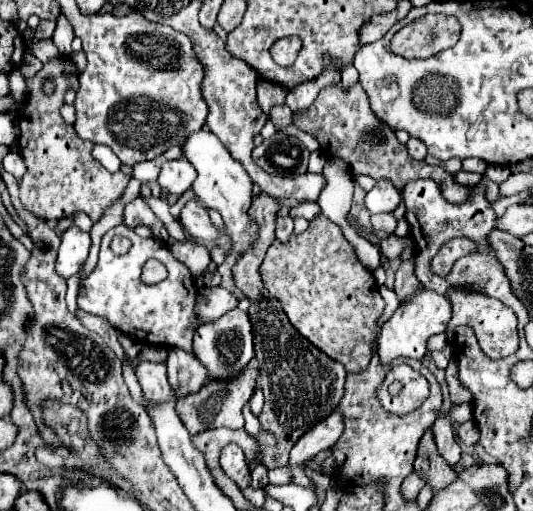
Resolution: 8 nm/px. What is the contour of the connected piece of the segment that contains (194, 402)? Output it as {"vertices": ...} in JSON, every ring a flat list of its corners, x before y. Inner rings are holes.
{"vertices":[[246,367,238,377,232,377,226,383,220,381,210,381,206,385,202,385,202,389,198,393,190,393,182,399,176,401,176,409,178,409,178,417,182,419,182,423,186,425,186,429,190,431,190,435,198,435,202,431,208,429,216,429,216,427,228,427,228,429,242,429,244,427,244,417,242,417,242,407,246,401,250,401,254,387,256,387,256,377,258,371,252,367]]}

